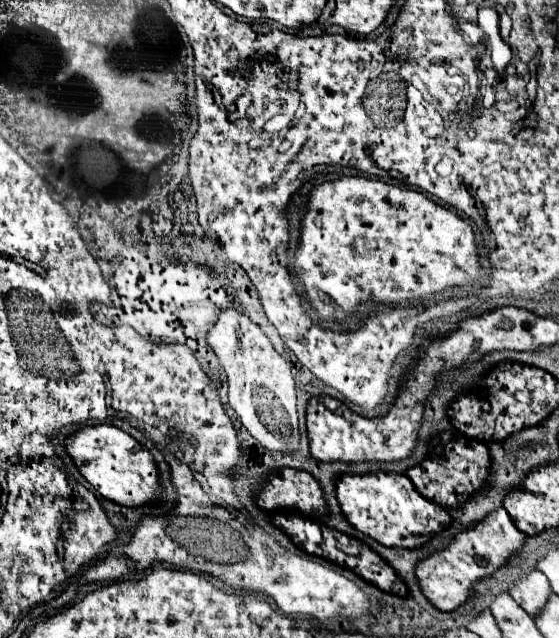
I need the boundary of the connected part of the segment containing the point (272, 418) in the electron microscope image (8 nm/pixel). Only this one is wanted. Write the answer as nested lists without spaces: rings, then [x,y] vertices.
[[[224,309],[212,331],[208,343],[218,355],[230,385],[230,407],[238,413],[246,431],[270,451],[290,455],[298,451],[300,429],[296,415],[296,387],[290,365],[280,357],[262,329],[236,309]]]

